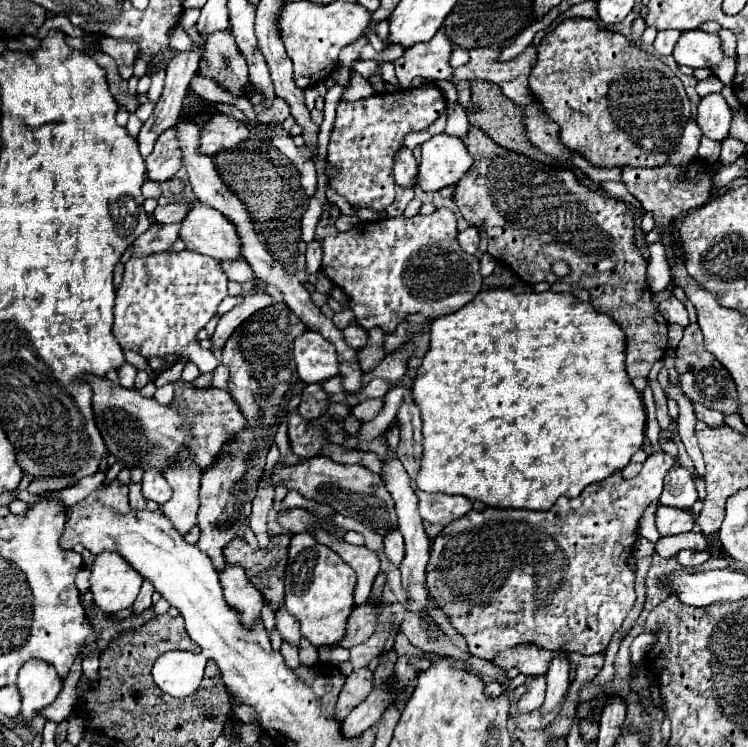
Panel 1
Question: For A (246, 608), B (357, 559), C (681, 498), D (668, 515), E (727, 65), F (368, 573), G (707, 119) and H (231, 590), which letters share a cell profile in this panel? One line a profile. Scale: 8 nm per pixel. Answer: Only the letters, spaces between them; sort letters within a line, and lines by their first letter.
A H
B F
C
D
E
G

